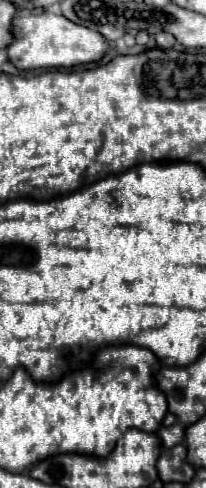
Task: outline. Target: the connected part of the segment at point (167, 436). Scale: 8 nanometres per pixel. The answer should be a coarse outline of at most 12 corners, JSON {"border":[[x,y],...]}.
{"border":[[182,424],[158,432],[164,448],[184,442]]}

